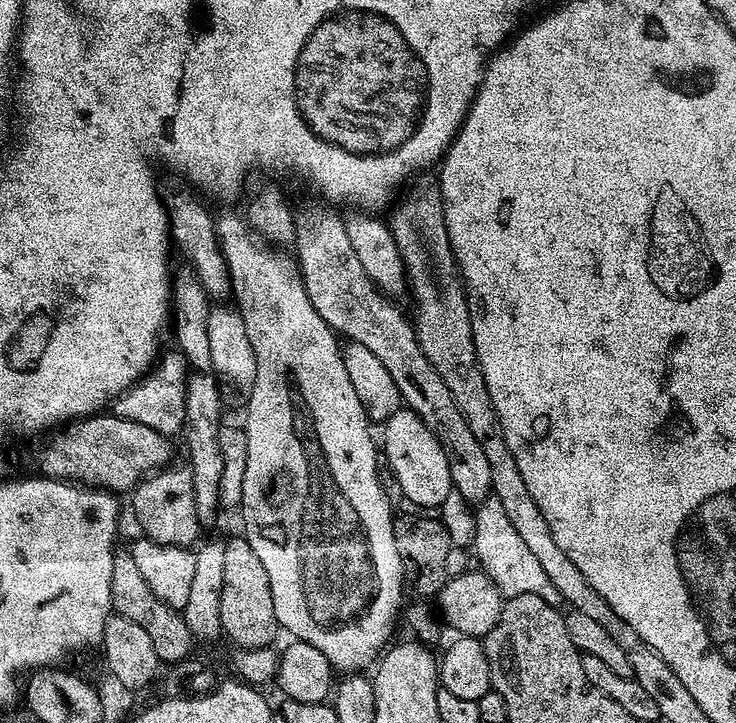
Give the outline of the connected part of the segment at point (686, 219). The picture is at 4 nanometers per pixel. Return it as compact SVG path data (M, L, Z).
M667 182L660 184L656 197L661 202L669 200L672 204L658 203L648 207L644 276L648 276L648 284L652 284L652 288L664 296L664 300L672 300L672 304L689 304L692 300L700 300L704 292L712 292L712 288L720 284L720 260L712 260L712 236L704 232L700 216L691 216L676 203L680 201L680 192L676 192L674 185Z

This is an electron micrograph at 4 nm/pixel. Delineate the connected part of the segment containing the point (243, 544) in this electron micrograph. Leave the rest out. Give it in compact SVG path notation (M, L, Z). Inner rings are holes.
M236 534L233 540L224 540L225 567L222 577L222 618L220 627L223 635L233 640L239 648L266 648L273 643L278 625L274 614L274 598L270 594L270 578L266 578L266 566L254 554L250 542Z

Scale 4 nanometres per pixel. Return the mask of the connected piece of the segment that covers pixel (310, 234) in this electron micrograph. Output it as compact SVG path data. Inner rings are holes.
M304 208L300 213L297 211L294 216L295 240L298 271L304 277L304 289L316 313L332 327L333 332L345 341L366 346L366 350L386 366L390 378L394 378L394 386L398 386L401 401L411 412L418 414L426 426L430 426L430 434L434 434L438 446L446 450L454 491L469 505L479 505L492 491L490 461L478 438L474 438L474 430L470 430L462 410L458 410L450 386L442 382L442 374L438 374L426 358L413 321L409 317L407 320L392 305L395 303L377 288L370 274L366 274L366 266L362 266L358 254L354 254L350 234L346 234L345 217L334 212L315 212L312 208Z

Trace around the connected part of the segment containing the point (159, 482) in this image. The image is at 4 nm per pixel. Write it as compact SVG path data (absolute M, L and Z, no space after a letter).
M169 467L149 475L136 485L132 496L132 508L145 537L159 544L173 544L179 548L197 543L196 535L202 532L194 510L194 482L187 467Z

